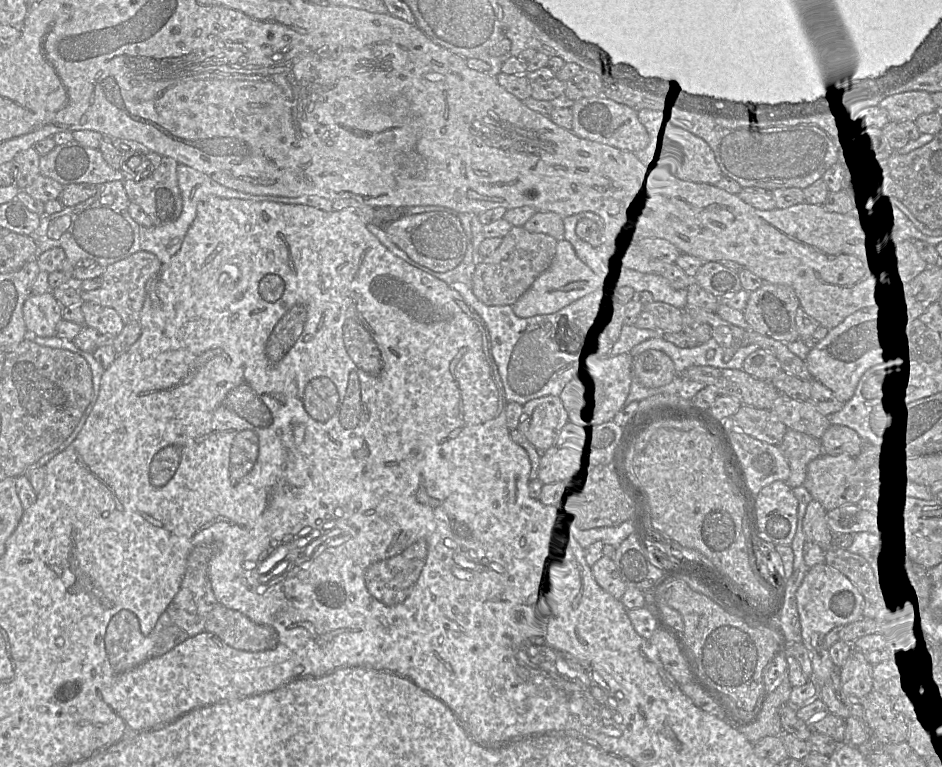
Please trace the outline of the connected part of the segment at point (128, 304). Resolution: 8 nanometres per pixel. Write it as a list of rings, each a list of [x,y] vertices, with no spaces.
[[[140,250],[123,260],[108,265],[102,275],[102,286],[95,290],[82,291],[82,301],[115,309],[125,325],[140,322],[140,314],[146,298],[146,283],[157,275],[161,268],[162,263],[156,255]]]

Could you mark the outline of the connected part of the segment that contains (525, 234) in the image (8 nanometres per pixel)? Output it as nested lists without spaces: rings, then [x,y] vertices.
[[[512,227],[502,238],[500,246],[489,256],[481,259],[475,267],[472,277],[472,290],[474,295],[488,306],[512,306],[533,284],[536,278],[551,264],[558,241],[542,233],[530,233],[522,227]]]

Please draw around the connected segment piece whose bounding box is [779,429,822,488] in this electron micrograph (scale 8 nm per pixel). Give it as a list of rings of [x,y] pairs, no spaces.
[[[787,429],[779,447],[790,468],[786,483],[791,488],[803,486],[809,462],[822,454],[819,439]]]

